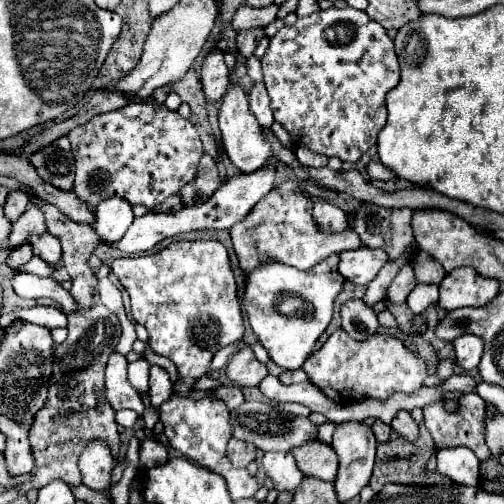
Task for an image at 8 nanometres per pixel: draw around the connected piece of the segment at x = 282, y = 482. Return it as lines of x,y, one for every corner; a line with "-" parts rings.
290,451
286,453
264,453
262,467
266,471
266,477
274,483
274,489
278,493
282,491
296,491
304,475
296,467
296,461

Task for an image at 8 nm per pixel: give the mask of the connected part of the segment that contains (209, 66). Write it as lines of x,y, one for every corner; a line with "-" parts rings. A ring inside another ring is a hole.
210,51
204,61
202,61
202,71
200,71
200,79
202,79
202,91
204,97
210,103
218,103
228,87
228,67
224,63
222,53
218,51

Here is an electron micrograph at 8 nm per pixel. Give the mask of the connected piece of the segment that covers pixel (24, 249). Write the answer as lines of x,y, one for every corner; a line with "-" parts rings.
24,243
24,245
16,247
16,249
8,255
8,261
6,261
6,263
8,263
12,269
18,269
20,265
28,263
32,257
34,257
34,253
32,253
32,245

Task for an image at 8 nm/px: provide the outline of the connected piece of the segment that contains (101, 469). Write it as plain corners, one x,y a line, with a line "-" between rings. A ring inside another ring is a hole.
90,441
80,455
82,483
92,491
104,491
110,483
114,457
104,441

